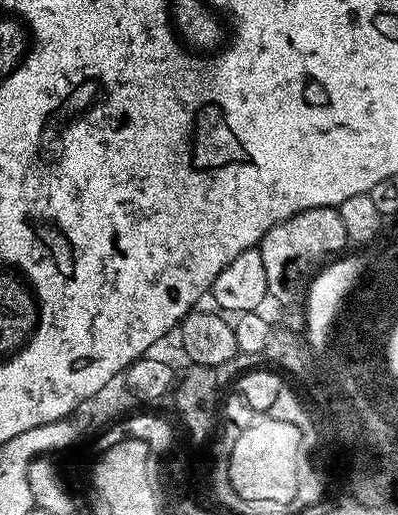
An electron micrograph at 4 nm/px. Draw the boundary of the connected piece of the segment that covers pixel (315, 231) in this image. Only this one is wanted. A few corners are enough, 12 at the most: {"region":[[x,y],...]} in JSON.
{"region":[[329,205],[272,227],[260,246],[269,296],[305,302],[348,245]]}

